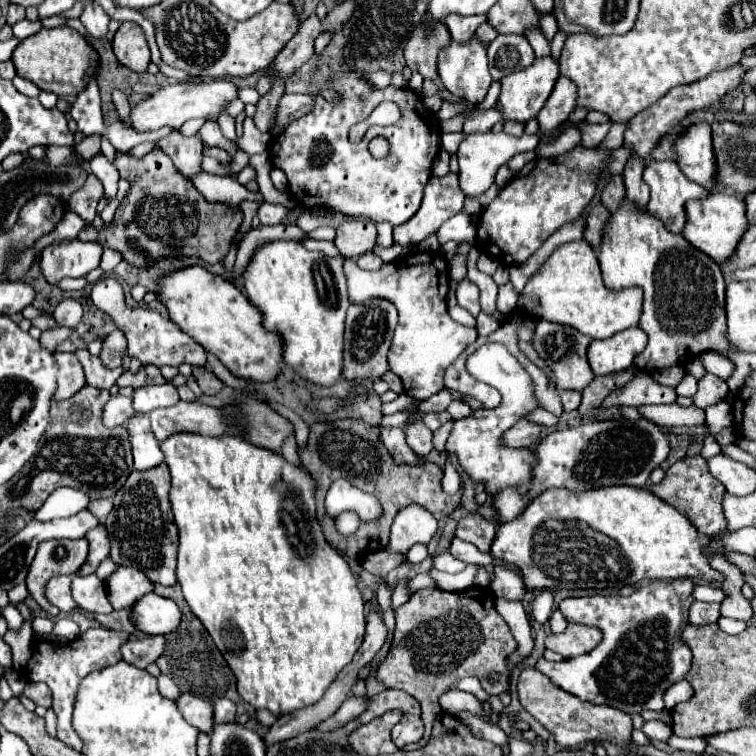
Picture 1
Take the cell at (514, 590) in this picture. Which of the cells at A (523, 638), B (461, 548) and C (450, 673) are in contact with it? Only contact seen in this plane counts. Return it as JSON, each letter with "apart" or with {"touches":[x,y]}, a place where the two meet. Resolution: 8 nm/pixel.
{"A":{"touches":[507,599]},"B":{"touches":[509,570]},"C":{"touches":[492,592]}}

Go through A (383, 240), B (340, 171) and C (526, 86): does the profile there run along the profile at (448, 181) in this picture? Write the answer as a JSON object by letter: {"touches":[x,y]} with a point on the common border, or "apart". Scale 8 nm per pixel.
{"A":{"touches":[392,235]},"B":{"touches":[418,208]},"C":"apart"}

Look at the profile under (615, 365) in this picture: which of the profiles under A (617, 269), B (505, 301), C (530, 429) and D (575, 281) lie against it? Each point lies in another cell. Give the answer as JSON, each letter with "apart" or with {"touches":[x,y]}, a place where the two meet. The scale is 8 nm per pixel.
{"A":{"touches":[645,345]},"B":"apart","C":"apart","D":{"touches":[615,333]}}

